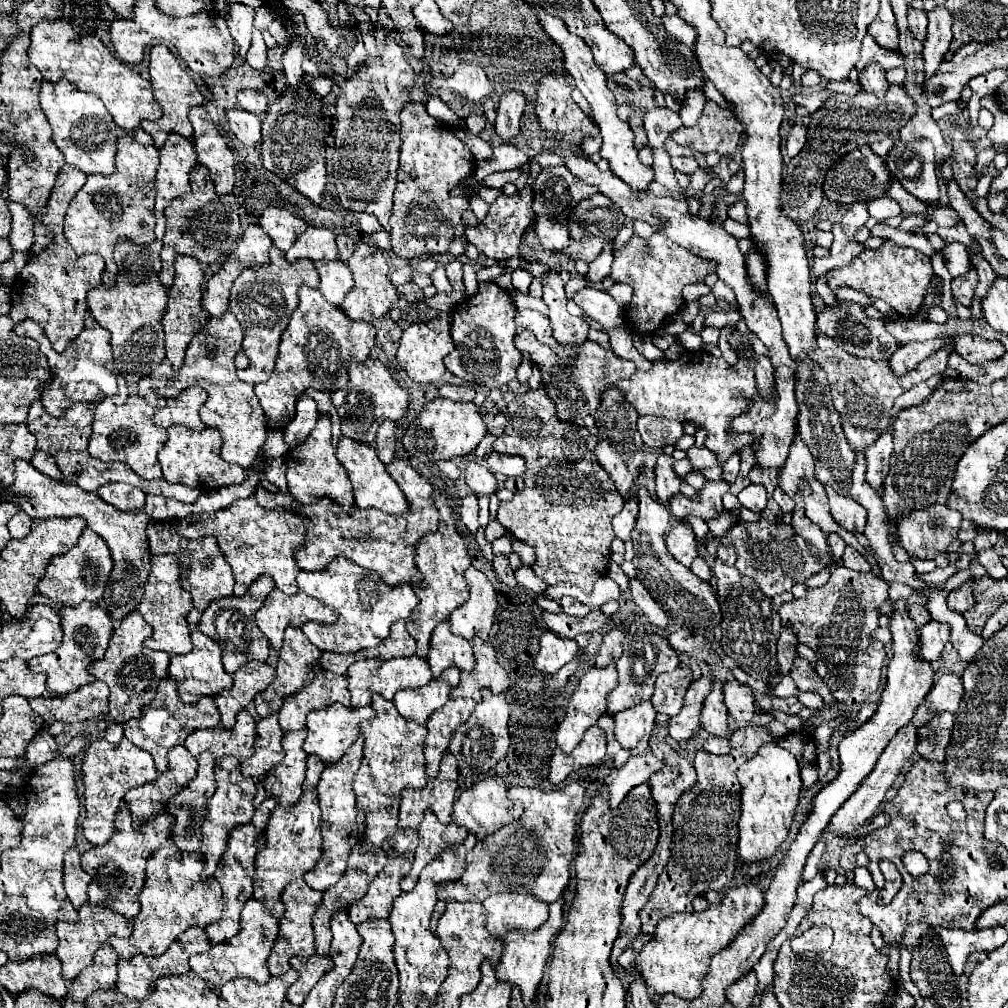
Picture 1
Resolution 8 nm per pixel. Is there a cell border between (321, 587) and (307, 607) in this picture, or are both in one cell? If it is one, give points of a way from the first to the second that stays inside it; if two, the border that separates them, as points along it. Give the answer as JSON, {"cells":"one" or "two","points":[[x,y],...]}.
{"cells":"two","points":[[299,591],[307,593],[310,597],[320,601],[322,605],[333,609],[338,616],[336,624],[332,626],[323,626],[309,622],[301,628]]}

